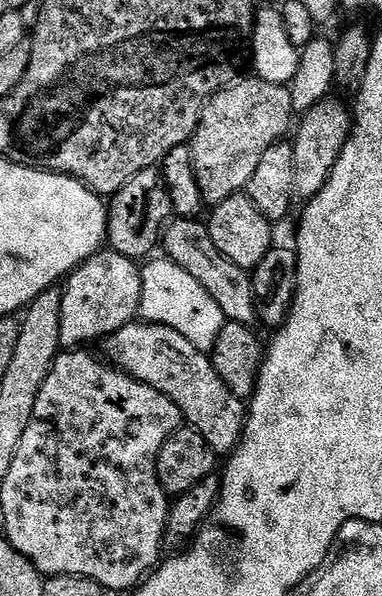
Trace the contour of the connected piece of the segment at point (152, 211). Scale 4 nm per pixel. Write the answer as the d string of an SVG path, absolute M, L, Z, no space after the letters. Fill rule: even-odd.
M159 165L142 168L117 194L111 195L108 212L107 245L122 256L133 260L148 260L157 253L162 235L173 217L170 192L166 188L163 169Z

